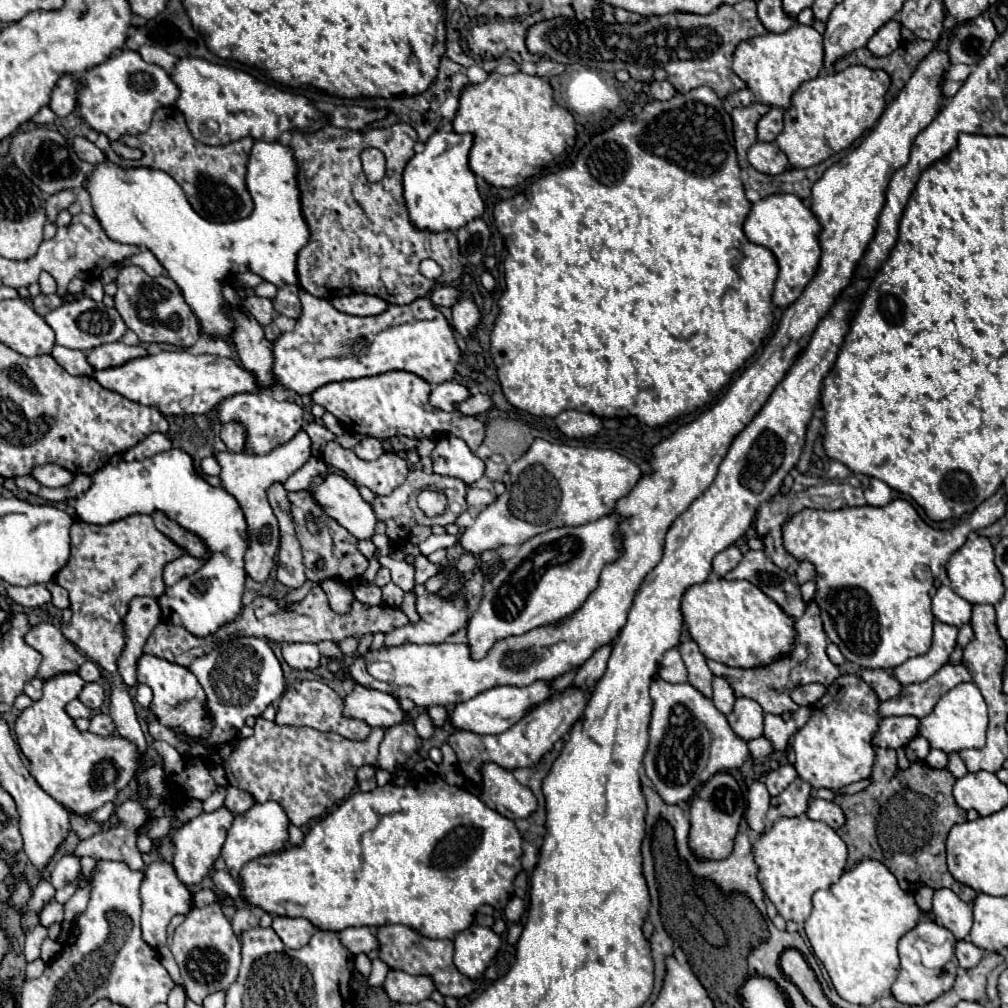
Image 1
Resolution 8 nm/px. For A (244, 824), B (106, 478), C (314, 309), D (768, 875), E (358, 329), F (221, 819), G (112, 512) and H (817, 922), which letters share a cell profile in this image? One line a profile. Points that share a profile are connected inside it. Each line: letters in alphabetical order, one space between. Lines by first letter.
A
B G
C E
D
F
H

